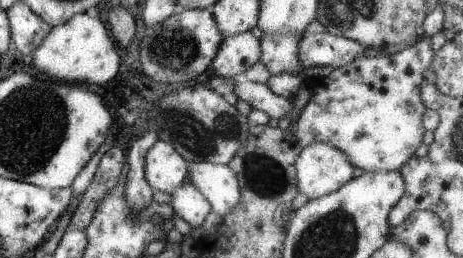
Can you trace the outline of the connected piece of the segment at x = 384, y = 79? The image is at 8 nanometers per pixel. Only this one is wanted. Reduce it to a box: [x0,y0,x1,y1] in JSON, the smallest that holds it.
[292,37,434,172]

